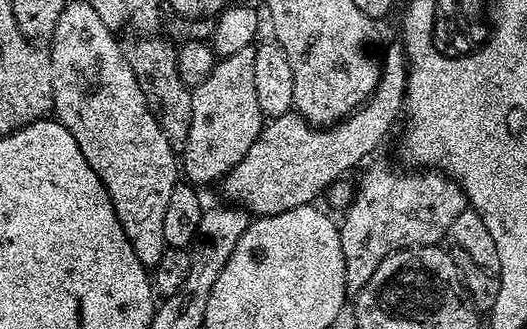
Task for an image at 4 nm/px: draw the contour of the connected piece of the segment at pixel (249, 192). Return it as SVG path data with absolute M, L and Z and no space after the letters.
M398 45L387 50L387 59L381 62L379 87L370 98L355 111L354 114L336 122L334 126L320 128L312 126L297 112L282 114L270 119L259 131L257 140L249 144L249 152L241 156L236 166L221 180L223 194L228 203L234 204L247 211L248 215L264 218L281 212L289 212L293 208L310 206L316 201L319 193L330 191L336 182L340 181L358 162L363 162L383 142L383 137L391 130L395 121L400 121L403 110L403 97L407 95L407 56Z

